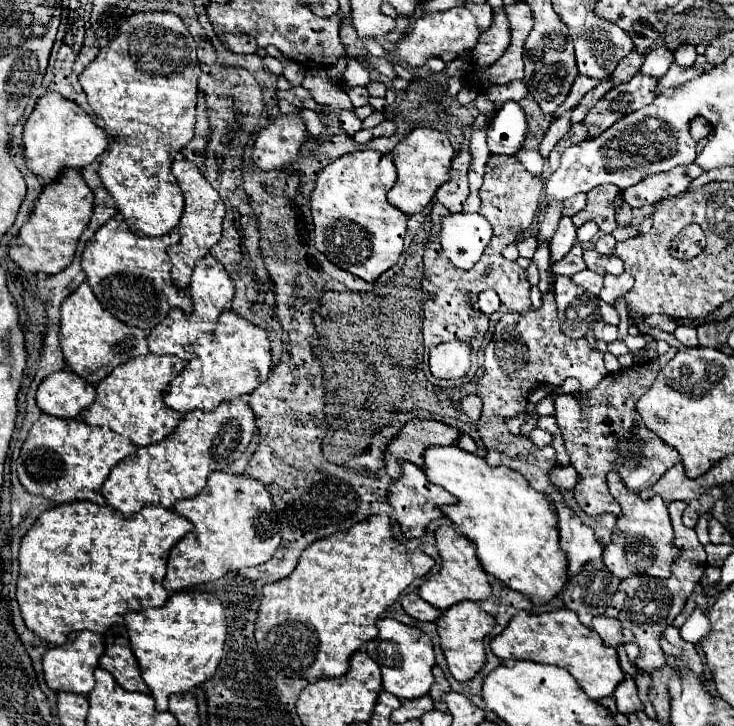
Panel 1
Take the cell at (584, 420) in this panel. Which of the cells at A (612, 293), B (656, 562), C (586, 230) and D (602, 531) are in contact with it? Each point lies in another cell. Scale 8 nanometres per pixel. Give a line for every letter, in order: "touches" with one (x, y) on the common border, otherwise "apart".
A: apart
B: touches (623, 483)
C: apart
D: touches (599, 513)

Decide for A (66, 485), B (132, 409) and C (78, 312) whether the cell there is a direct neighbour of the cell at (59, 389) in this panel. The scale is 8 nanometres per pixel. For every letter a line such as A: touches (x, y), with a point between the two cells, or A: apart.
A: touches (58, 416)
B: touches (91, 403)
C: touches (80, 376)

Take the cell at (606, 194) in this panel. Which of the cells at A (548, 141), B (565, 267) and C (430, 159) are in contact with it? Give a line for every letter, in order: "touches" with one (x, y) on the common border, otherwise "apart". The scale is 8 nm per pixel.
A: apart
B: apart
C: apart

